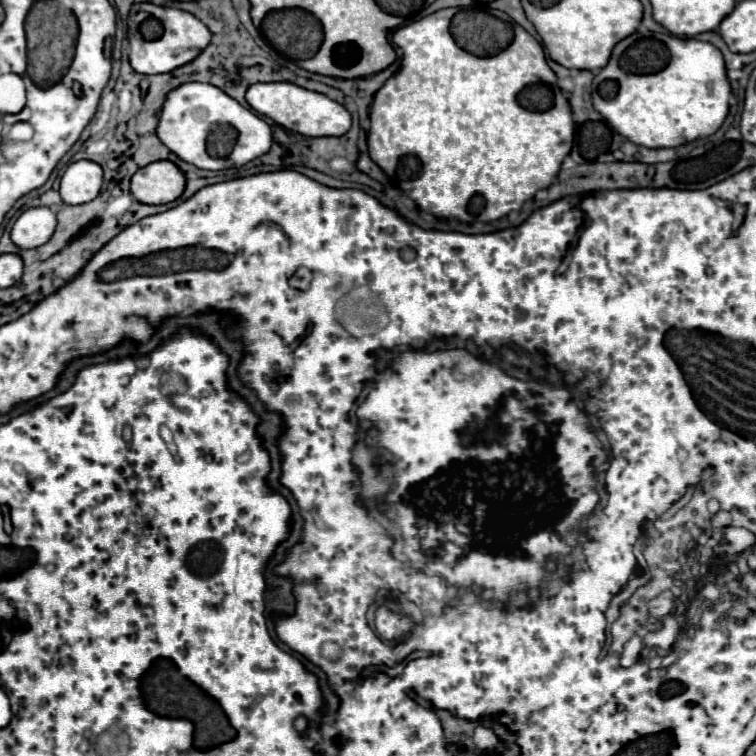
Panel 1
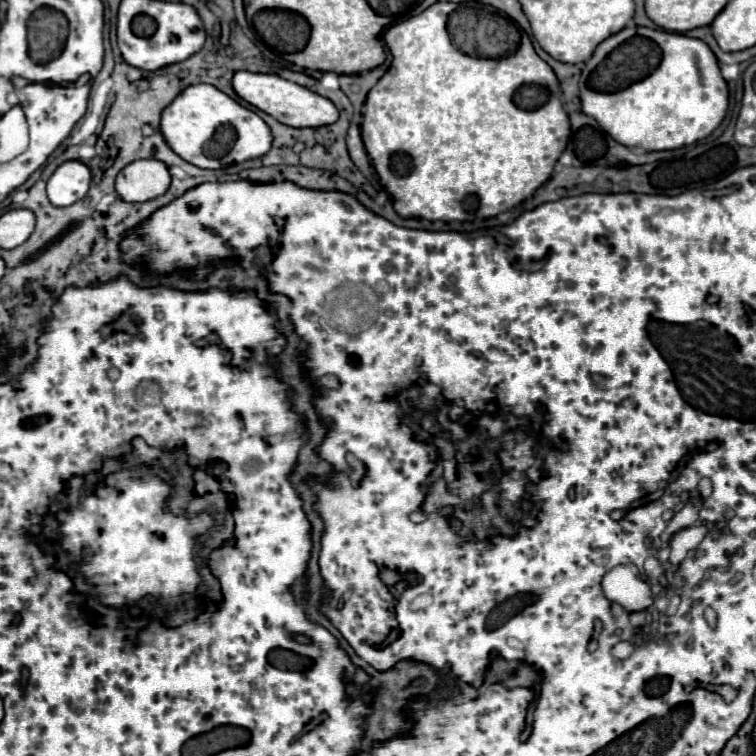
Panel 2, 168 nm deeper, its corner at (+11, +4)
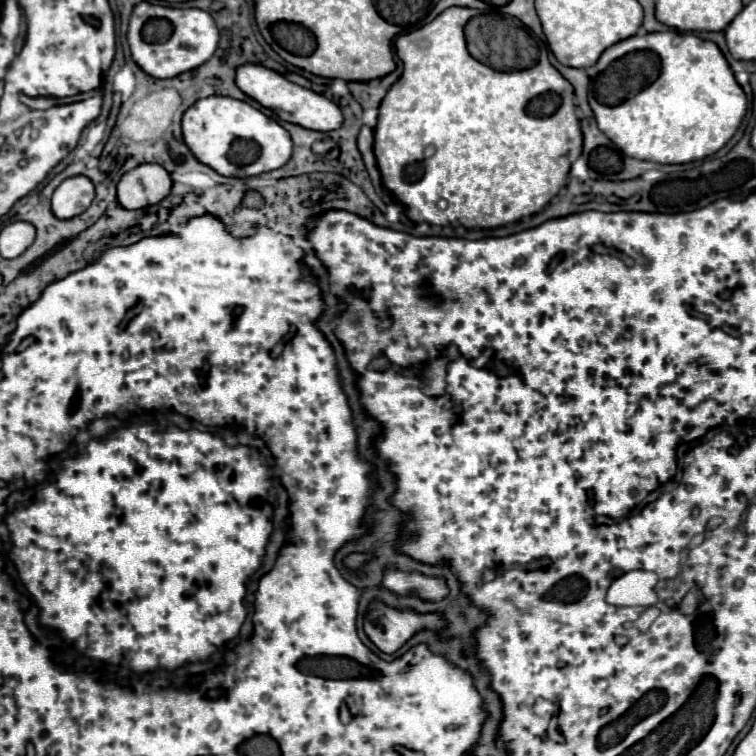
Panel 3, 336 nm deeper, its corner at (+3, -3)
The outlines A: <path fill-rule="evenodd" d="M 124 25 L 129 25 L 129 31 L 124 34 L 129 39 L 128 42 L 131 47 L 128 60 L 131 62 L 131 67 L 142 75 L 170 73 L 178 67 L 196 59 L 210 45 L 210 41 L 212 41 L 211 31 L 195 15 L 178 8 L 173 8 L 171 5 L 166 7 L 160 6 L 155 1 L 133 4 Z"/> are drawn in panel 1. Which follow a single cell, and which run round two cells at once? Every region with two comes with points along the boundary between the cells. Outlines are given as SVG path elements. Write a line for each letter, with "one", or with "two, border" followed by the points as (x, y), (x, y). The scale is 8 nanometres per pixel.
A: one

